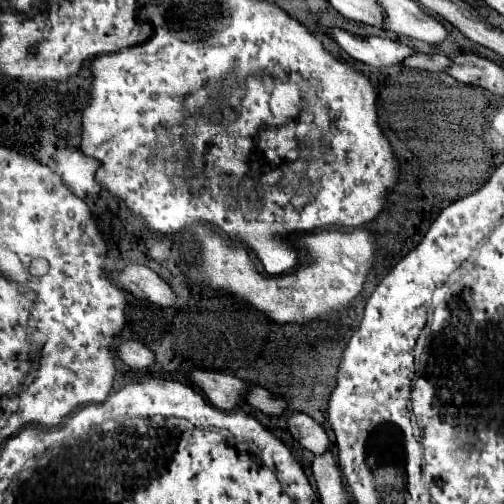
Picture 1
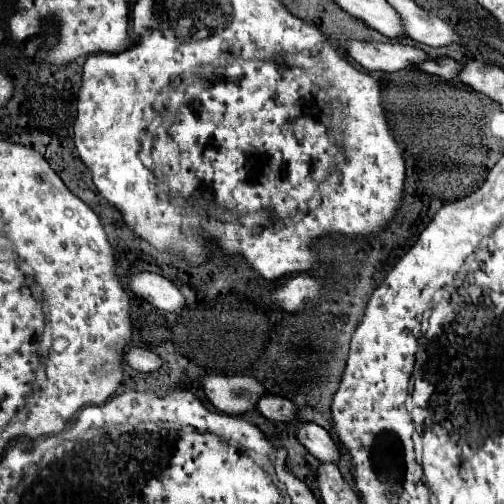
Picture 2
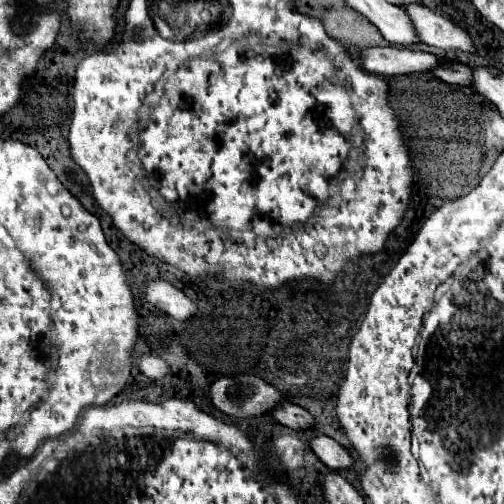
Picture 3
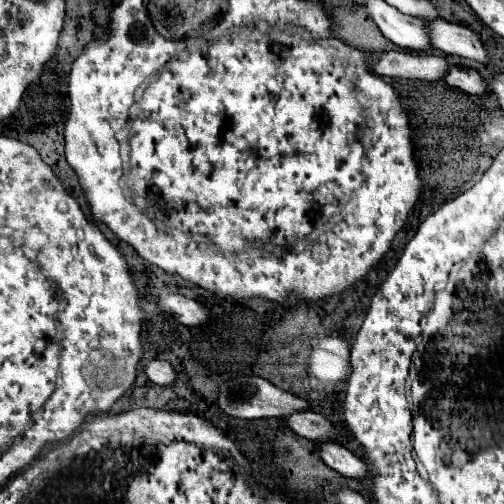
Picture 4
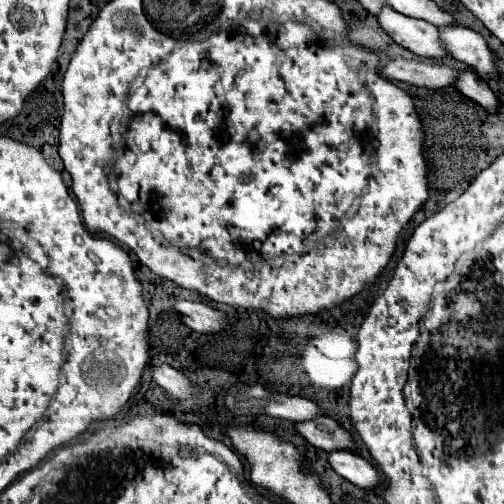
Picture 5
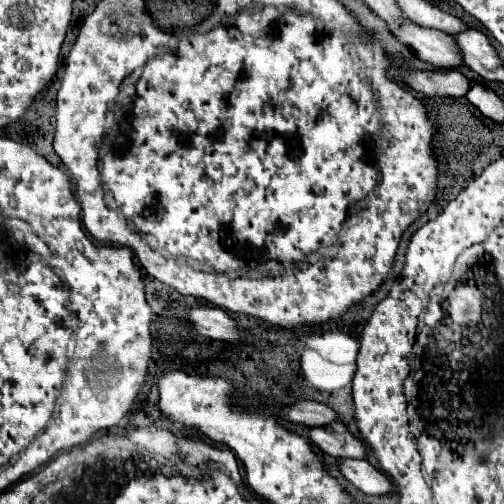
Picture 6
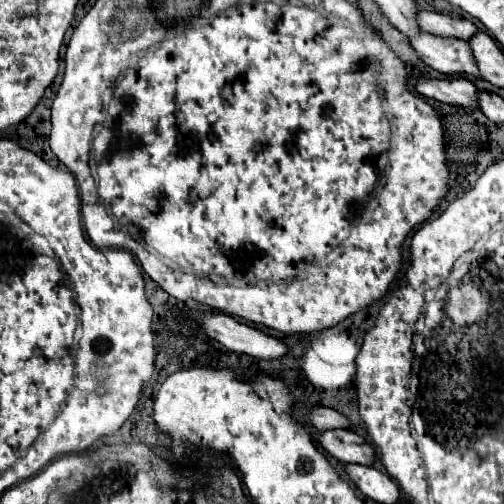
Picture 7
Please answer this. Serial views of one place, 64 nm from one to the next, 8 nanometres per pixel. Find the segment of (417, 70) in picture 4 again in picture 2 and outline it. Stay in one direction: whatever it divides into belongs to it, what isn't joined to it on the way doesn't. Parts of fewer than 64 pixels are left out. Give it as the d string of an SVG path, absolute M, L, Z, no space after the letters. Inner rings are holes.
M348 42L346 50L362 68L370 72L398 72L430 60L424 50L400 42Z

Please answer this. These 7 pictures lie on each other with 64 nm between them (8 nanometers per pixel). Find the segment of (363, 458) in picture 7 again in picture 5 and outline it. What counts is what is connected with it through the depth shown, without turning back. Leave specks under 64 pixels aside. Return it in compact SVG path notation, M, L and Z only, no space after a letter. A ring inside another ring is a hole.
M320 416L318 420L308 420L296 424L298 432L316 448L324 452L334 452L334 450L348 450L354 452L354 440L348 430L344 430L334 418Z

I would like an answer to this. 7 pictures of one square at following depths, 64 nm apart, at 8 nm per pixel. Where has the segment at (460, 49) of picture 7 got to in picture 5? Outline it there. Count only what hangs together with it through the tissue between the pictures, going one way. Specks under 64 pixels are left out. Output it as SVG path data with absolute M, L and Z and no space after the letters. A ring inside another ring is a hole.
M384 6L378 16L378 22L394 42L412 50L420 58L442 60L448 56L440 42L440 32L424 20L408 18L404 14L398 14L390 6Z

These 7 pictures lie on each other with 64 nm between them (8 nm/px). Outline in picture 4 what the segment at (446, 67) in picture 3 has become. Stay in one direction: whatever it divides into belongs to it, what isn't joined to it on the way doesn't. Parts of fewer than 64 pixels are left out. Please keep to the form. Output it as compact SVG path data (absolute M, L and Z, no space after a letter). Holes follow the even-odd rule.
M450 66L450 72L446 76L446 84L462 90L466 94L472 94L472 96L486 96L488 94L488 86L484 84L484 78L472 68Z

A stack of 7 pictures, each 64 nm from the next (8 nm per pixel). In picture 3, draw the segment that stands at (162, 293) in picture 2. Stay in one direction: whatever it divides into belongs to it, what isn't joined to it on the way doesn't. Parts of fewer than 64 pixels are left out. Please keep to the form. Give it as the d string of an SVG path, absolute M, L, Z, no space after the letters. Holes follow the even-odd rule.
M148 280L144 284L144 292L150 304L176 320L190 320L198 312L198 306L166 280Z

